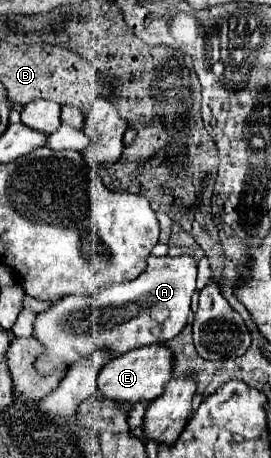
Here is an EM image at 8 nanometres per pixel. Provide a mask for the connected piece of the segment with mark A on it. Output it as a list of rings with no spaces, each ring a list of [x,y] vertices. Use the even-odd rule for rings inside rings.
[[[181,254],[175,258],[149,256],[147,268],[135,280],[105,286],[93,296],[65,296],[65,298],[61,298],[47,312],[37,314],[37,320],[35,320],[33,336],[47,348],[45,356],[39,358],[35,364],[37,372],[49,374],[59,366],[71,366],[71,364],[79,362],[77,358],[81,358],[81,356],[87,358],[99,348],[111,348],[111,352],[115,352],[119,356],[119,354],[125,354],[127,350],[133,350],[139,346],[149,346],[155,342],[161,344],[161,342],[175,338],[187,324],[189,312],[191,312],[189,310],[191,296],[197,290],[195,280],[197,280],[197,260],[193,256],[189,256],[189,254]]]

